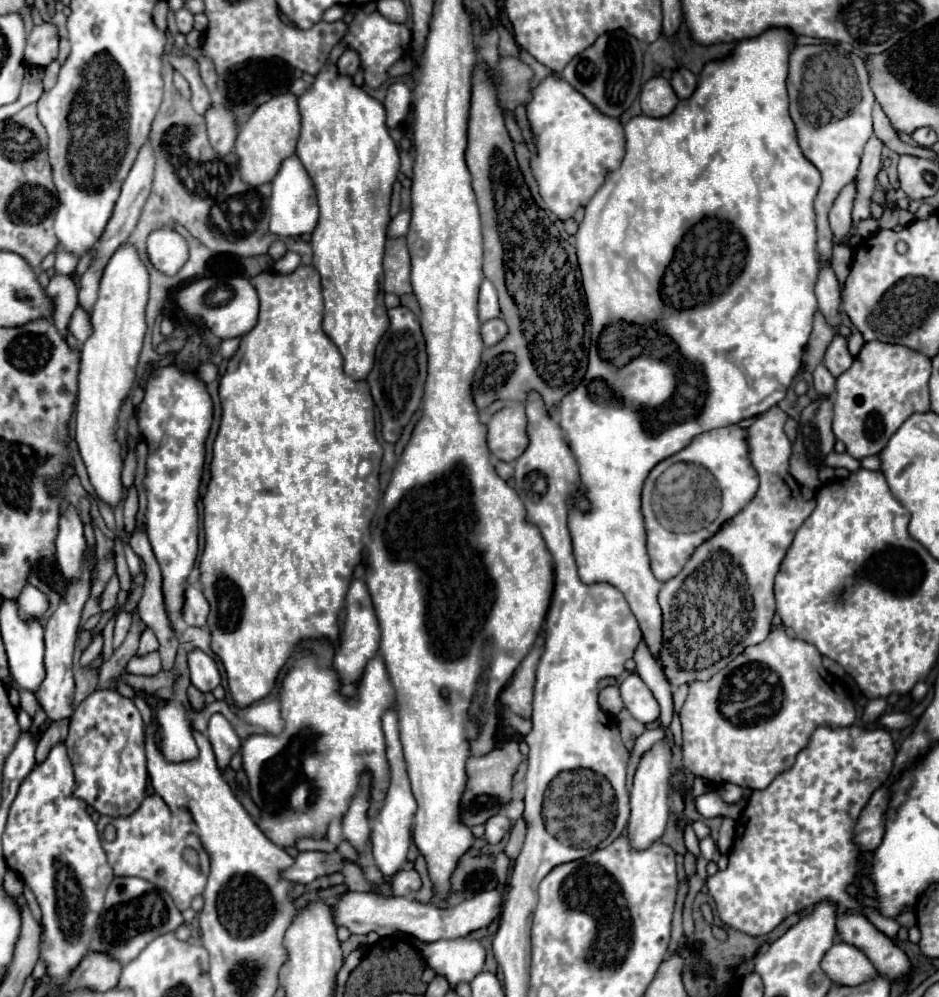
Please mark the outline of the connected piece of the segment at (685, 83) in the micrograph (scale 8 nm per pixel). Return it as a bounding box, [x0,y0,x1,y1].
[670,68,698,100]

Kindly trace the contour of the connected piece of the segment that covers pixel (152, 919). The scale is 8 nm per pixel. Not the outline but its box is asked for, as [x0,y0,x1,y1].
[90,876,182,964]

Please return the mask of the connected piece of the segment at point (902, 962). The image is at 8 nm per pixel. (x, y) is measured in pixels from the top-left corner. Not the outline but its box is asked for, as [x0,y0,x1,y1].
[836,912,910,980]

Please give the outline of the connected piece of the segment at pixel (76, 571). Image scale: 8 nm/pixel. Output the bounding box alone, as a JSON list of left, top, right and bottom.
[56,506,86,582]

